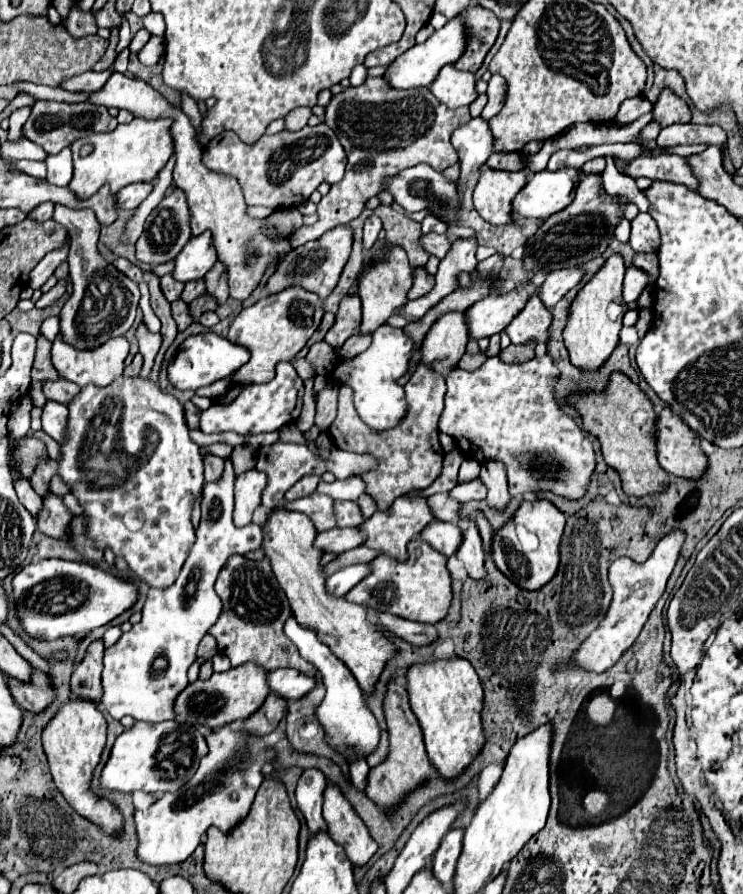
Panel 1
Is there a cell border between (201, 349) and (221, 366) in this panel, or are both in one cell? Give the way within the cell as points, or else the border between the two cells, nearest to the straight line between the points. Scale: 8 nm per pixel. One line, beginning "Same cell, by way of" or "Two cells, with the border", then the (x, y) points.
Same cell, by way of (212, 355)

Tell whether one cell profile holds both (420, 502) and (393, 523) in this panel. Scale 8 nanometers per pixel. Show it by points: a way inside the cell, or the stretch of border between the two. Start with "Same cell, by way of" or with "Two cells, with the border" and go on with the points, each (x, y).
Same cell, by way of (410, 520)

